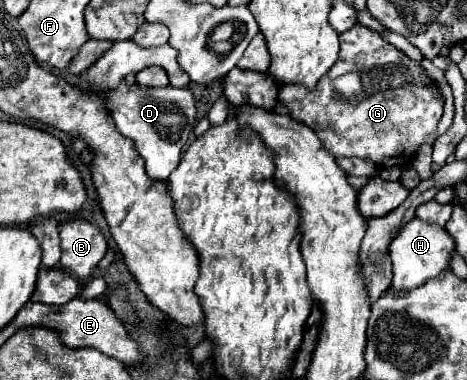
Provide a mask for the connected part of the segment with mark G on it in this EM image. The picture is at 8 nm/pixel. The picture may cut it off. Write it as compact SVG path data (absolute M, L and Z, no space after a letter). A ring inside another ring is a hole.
M363 25L351 27L349 31L339 35L339 45L341 49L337 63L319 79L315 89L307 89L299 83L285 83L279 87L279 101L291 111L291 117L295 121L311 127L311 131L315 131L315 135L335 157L359 157L375 163L377 167L409 163L421 143L429 135L437 133L437 123L443 115L443 95L439 83L431 79L429 73L417 61L409 59L403 51L383 41L377 31L367 29ZM347 73L359 73L361 91L353 95L341 95L333 87L333 81Z

